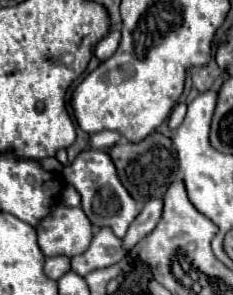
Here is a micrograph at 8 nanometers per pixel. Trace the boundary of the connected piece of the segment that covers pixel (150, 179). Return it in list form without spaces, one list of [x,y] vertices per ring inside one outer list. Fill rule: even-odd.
[[[159,132],[149,134],[139,144],[137,142],[119,142],[119,144],[115,144],[115,148],[109,150],[109,154],[111,154],[111,158],[113,158],[115,166],[117,166],[117,172],[119,172],[119,178],[123,182],[123,186],[129,190],[129,194],[139,204],[143,204],[143,202],[147,202],[151,198],[161,198],[165,194],[167,186],[171,184],[173,174],[179,168],[177,150],[175,150],[171,138],[167,138],[167,136],[159,134]]]

